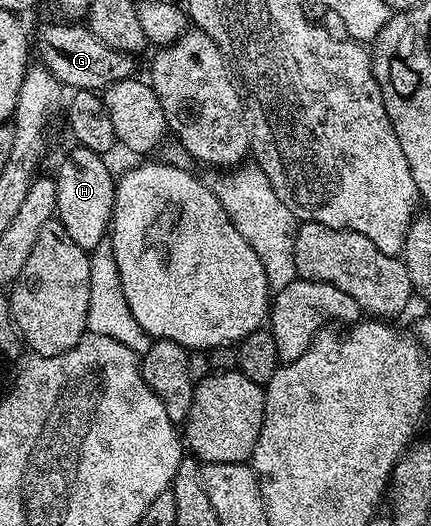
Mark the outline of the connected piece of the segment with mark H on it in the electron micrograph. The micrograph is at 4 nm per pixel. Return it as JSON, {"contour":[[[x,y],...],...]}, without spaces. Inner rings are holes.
{"contour":[[[73,145],[71,149],[54,172],[57,188],[55,217],[78,248],[91,252],[109,237],[117,179],[114,174],[112,178],[111,168],[104,163],[107,162],[105,155],[90,152],[85,146]]]}

